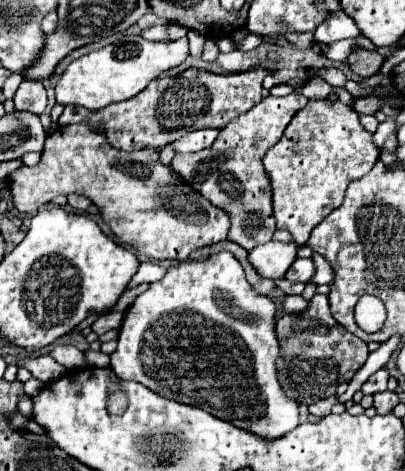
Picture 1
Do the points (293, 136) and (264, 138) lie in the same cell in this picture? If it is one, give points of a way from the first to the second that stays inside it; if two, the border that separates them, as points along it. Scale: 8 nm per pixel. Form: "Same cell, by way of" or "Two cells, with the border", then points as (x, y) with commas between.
Two cells, with the border (272, 193), (268, 174), (264, 169), (264, 155), (270, 147), (278, 143), (294, 115), (308, 105), (309, 100)

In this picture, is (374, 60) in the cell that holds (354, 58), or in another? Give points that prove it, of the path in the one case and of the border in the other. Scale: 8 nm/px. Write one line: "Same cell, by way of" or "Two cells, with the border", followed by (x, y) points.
Same cell, by way of (364, 60)

